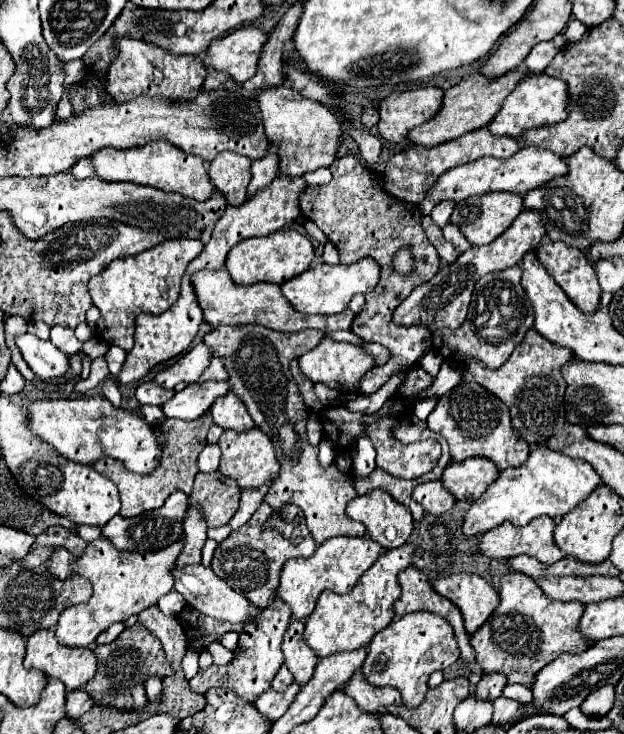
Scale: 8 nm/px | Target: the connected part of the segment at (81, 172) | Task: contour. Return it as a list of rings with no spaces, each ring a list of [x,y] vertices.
[[[85,158],[85,160],[79,160],[79,162],[73,164],[73,168],[69,168],[67,172],[73,174],[73,176],[77,176],[77,178],[89,178],[89,176],[93,174],[93,168],[91,168],[89,164],[91,164],[91,162],[87,162],[87,158]]]

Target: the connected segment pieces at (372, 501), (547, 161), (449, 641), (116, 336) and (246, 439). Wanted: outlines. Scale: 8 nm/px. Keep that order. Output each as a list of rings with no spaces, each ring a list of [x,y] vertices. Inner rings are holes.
[[[383,490],[351,500],[347,504],[347,516],[363,522],[369,536],[387,550],[405,544],[413,532],[413,516],[409,508],[395,502]]]
[[[527,146],[517,150],[511,158],[507,160],[499,160],[499,158],[479,158],[475,162],[463,164],[463,166],[455,166],[449,172],[441,174],[439,180],[429,188],[429,192],[425,194],[425,200],[419,204],[421,212],[427,216],[431,214],[431,210],[441,202],[441,200],[453,200],[453,202],[461,202],[469,196],[483,196],[489,192],[515,192],[515,194],[525,194],[541,184],[545,184],[547,180],[561,176],[567,172],[567,164],[563,158],[555,156],[549,150],[543,148],[535,148],[535,146]]]
[[[413,612],[393,620],[387,628],[373,636],[367,650],[367,658],[361,666],[365,680],[379,688],[391,686],[399,690],[405,708],[417,708],[425,700],[431,672],[445,670],[459,658],[459,648],[451,624],[429,612]]]
[[[171,238],[163,240],[157,246],[135,254],[135,256],[123,256],[117,258],[105,268],[101,274],[93,276],[89,280],[89,294],[93,298],[93,304],[101,312],[101,320],[97,324],[99,336],[111,344],[119,346],[123,350],[133,348],[133,332],[135,332],[135,318],[141,312],[165,312],[169,310],[177,298],[179,298],[179,286],[181,276],[187,268],[187,264],[197,258],[203,250],[203,242],[199,238]]]
[[[253,426],[247,432],[235,432],[235,430],[225,430],[219,438],[219,448],[221,448],[221,464],[219,472],[223,476],[233,478],[241,490],[245,488],[261,488],[263,484],[271,482],[273,478],[279,476],[279,464],[275,458],[273,444],[269,436],[265,436],[257,426]]]

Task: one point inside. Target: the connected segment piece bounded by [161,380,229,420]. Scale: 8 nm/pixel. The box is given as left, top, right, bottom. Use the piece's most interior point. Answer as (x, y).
(194, 400)

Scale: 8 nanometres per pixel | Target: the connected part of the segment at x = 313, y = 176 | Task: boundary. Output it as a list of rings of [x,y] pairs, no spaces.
[[[319,168],[319,170],[315,170],[315,172],[305,174],[303,180],[305,180],[309,186],[313,186],[313,184],[327,184],[327,182],[331,180],[331,172],[329,172],[329,168]]]

